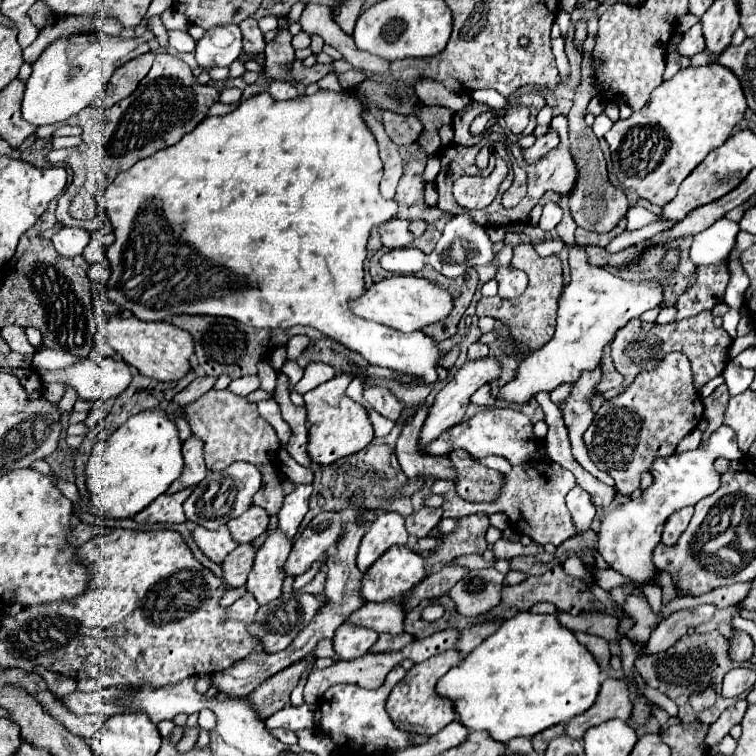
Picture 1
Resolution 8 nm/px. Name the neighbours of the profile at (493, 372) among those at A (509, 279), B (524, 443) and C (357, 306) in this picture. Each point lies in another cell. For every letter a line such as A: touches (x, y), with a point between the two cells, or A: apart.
A: apart
B: touches (442, 433)
C: apart

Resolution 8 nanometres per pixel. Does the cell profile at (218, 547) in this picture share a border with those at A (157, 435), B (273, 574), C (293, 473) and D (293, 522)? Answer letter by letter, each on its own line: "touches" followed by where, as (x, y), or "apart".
A: apart
B: apart
C: apart
D: apart

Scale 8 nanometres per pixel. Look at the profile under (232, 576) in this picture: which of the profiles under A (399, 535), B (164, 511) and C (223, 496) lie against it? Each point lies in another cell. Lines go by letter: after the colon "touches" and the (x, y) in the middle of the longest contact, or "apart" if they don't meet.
A: apart
B: apart
C: apart

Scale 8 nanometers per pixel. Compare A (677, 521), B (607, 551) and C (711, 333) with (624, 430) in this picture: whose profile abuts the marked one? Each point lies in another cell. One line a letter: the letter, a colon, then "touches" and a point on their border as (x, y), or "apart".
A: apart
B: touches (661, 458)
C: touches (660, 361)

